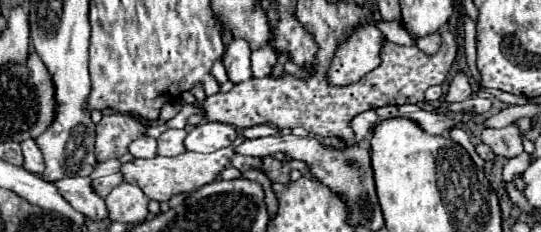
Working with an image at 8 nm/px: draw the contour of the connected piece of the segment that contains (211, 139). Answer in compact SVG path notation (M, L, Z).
M202 122L196 128L192 128L186 136L186 150L192 152L216 152L220 148L230 146L236 140L238 132L230 124L218 124L218 122Z

